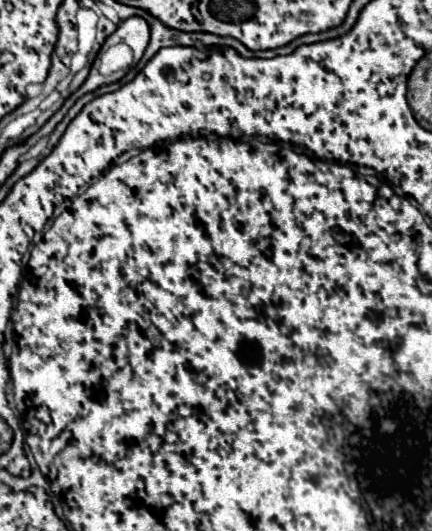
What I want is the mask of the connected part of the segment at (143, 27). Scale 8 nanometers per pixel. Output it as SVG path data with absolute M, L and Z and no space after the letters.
M132 16L124 20L118 26L118 30L106 38L104 46L118 44L118 42L128 42L128 46L134 50L134 62L138 62L150 42L150 24L140 16Z

